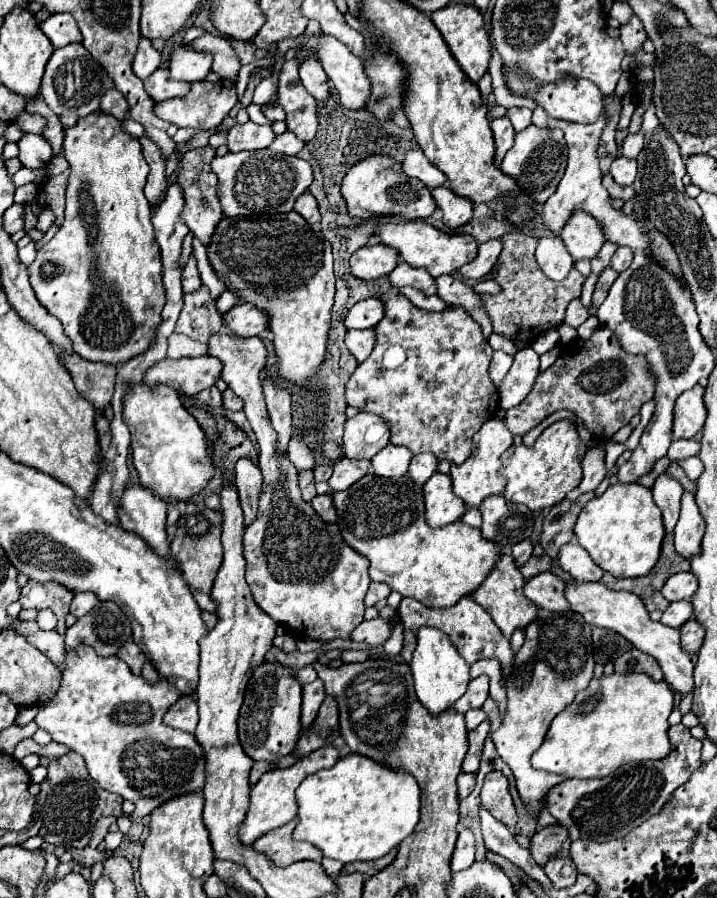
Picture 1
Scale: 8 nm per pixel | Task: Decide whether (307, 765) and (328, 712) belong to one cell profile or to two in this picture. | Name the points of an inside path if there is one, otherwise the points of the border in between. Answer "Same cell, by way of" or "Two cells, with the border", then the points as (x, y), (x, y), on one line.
Two cells, with the border (298, 757), (307, 756), (307, 754), (310, 754), (315, 750), (319, 750), (319, 748), (324, 748), (325, 746), (332, 745)

